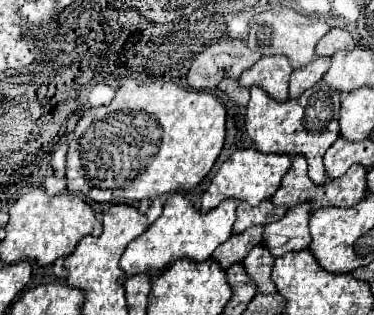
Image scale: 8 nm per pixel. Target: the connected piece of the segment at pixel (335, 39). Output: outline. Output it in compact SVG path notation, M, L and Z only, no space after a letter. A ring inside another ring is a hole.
M335 27L335 29L331 29L331 31L317 43L315 53L317 53L317 55L327 55L327 57L331 57L331 55L333 55L335 51L339 51L339 49L351 51L353 47L355 47L353 35L351 35L349 31L345 31L345 29Z

